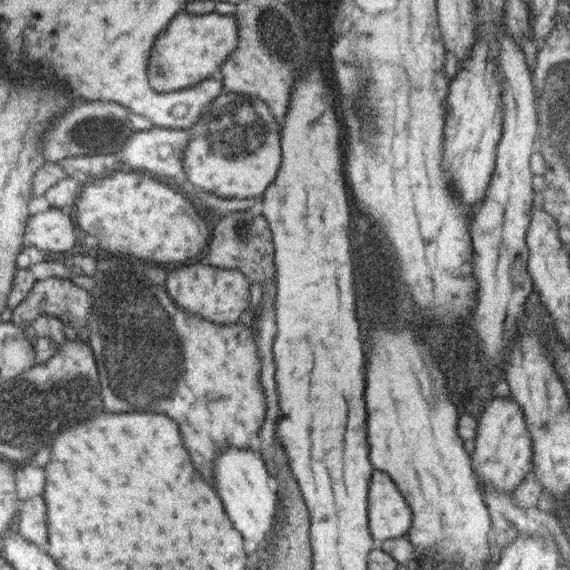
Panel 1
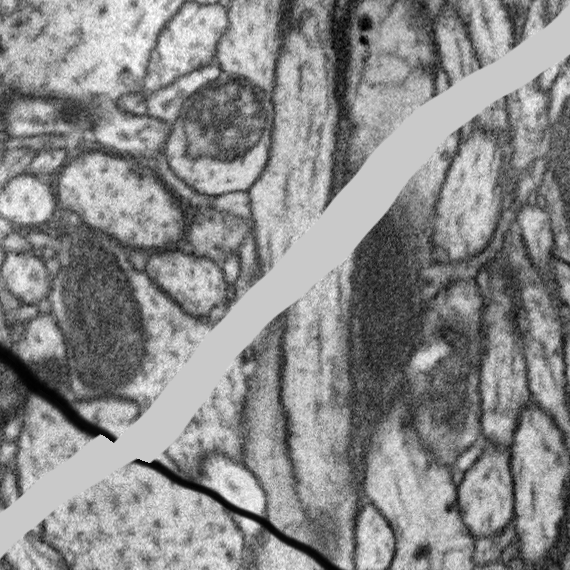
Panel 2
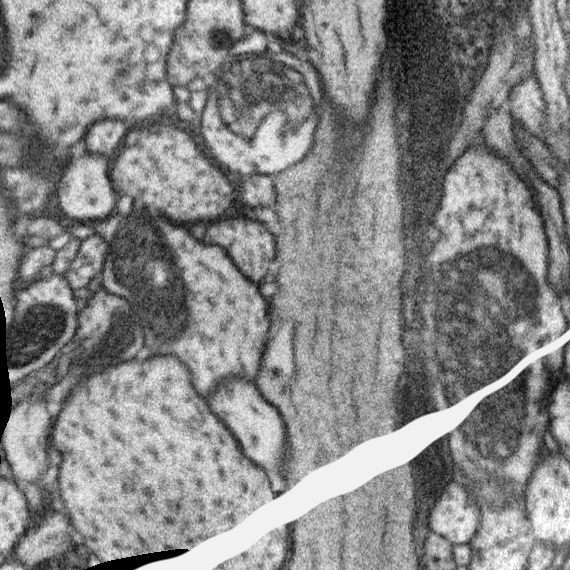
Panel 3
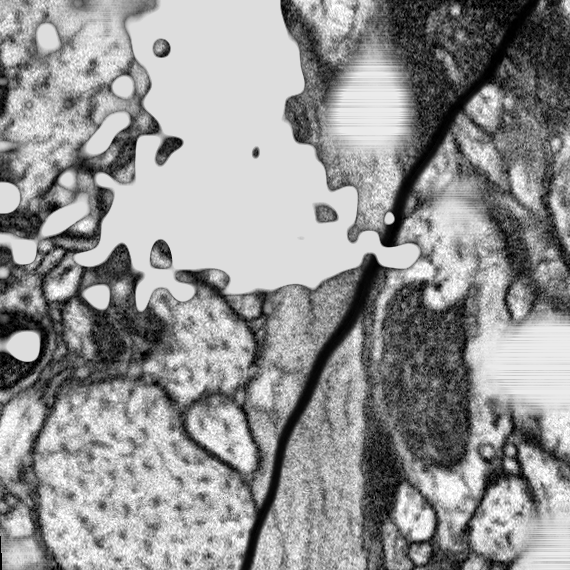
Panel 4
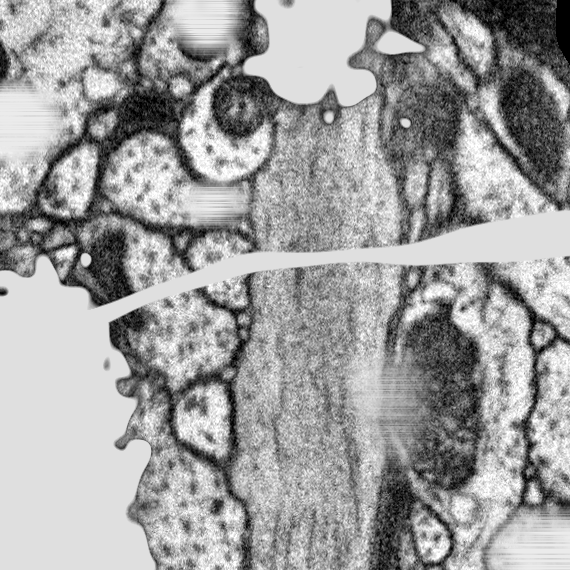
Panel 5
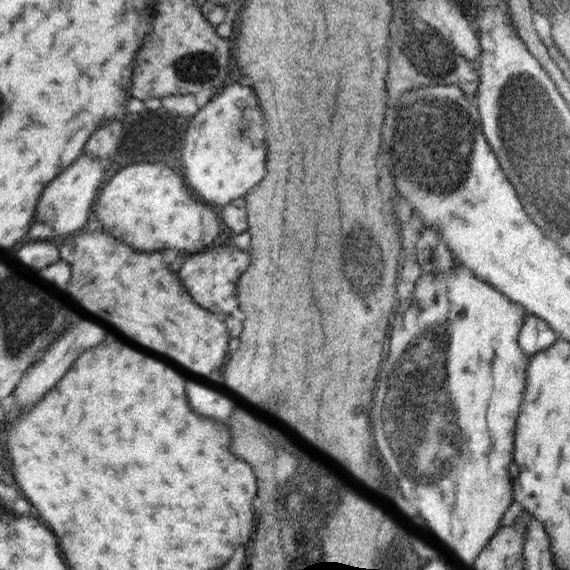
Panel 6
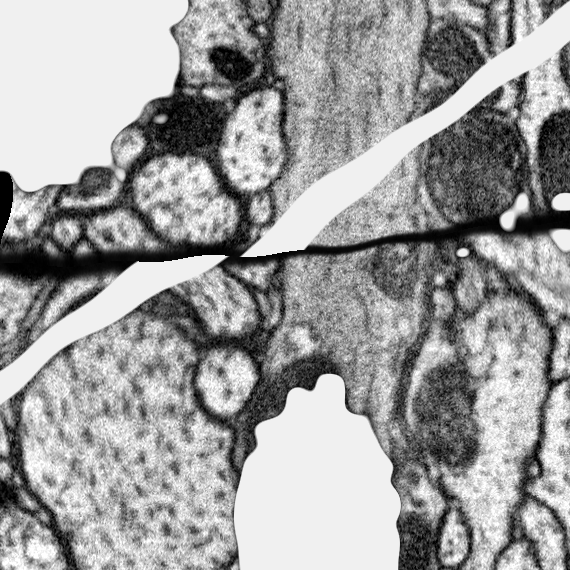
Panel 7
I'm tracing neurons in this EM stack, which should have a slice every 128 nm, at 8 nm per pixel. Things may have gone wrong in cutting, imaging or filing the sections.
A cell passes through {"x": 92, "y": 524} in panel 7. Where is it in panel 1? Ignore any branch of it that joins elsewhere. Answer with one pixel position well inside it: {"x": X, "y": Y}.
{"x": 148, "y": 543}

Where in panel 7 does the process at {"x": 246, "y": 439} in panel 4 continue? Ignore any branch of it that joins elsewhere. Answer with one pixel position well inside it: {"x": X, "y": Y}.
{"x": 229, "y": 377}

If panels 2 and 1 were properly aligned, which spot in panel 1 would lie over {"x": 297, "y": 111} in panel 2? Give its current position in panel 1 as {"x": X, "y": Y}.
{"x": 311, "y": 121}

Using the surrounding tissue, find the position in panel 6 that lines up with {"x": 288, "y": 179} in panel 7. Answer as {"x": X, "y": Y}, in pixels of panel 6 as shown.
{"x": 266, "y": 184}

